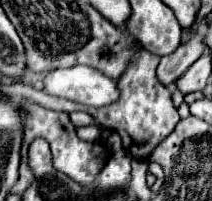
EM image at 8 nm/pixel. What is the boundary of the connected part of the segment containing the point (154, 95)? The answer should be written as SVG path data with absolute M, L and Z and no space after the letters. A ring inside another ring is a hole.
M143 48L135 50L125 72L117 78L119 100L115 100L109 106L91 108L91 106L83 106L77 102L69 102L69 100L61 100L61 98L47 98L47 96L41 98L41 104L45 108L61 110L61 112L85 110L91 116L95 116L105 128L113 128L115 132L119 132L123 138L123 146L131 148L133 158L149 158L149 154L153 152L153 146L157 146L157 142L161 142L161 138L169 136L169 132L173 132L173 128L179 122L179 114L171 102L171 92L155 76L157 64L159 64L159 56L149 54Z

